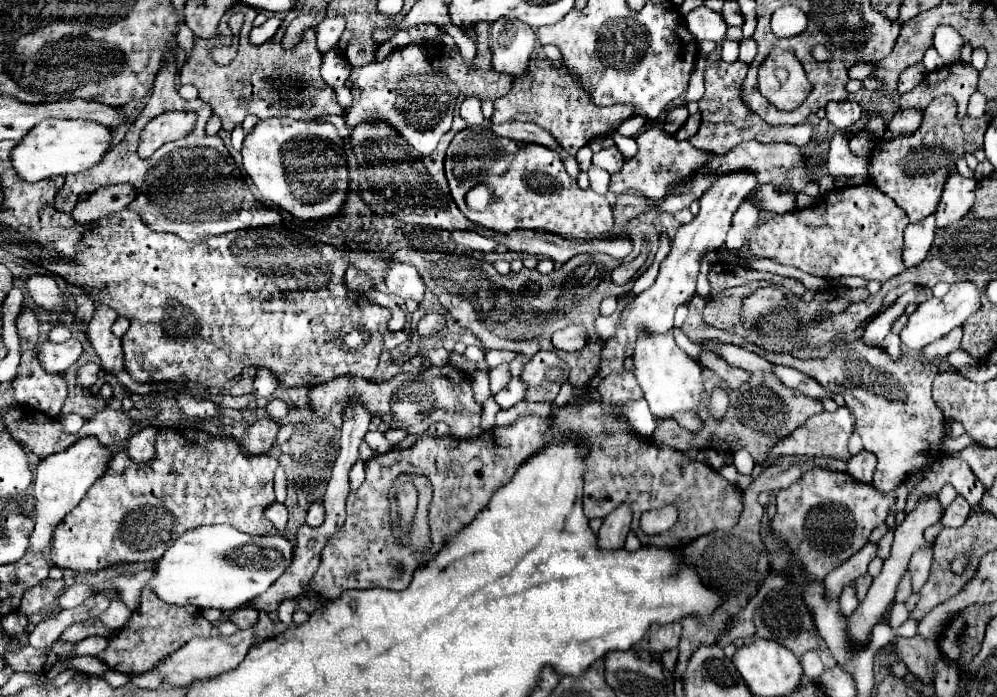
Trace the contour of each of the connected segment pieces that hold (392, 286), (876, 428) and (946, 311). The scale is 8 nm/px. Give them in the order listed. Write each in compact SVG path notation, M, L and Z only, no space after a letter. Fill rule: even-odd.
M387 260L385 284L391 294L397 294L401 298L413 298L415 302L421 302L425 296L425 284L419 272L409 264Z
M855 340L843 346L837 346L833 354L829 354L825 360L797 360L797 364L783 362L787 366L795 366L803 374L815 378L823 388L831 392L839 392L845 398L847 408L855 414L855 432L863 438L863 448L873 452L879 462L873 476L873 486L879 492L891 492L895 490L909 474L915 474L927 466L927 456L941 456L943 454L943 412L937 408L937 404L931 398L931 382L935 378L937 364L923 364L919 358L907 358L901 356L899 360L893 360L885 350L867 346L863 340ZM857 354L857 362L851 360L851 356Z
M957 282L957 284L951 284L951 290L943 298L925 300L923 304L917 306L917 310L913 314L909 314L909 320L907 320L907 324L903 326L903 330L899 334L901 344L907 346L913 352L921 352L933 340L937 340L937 338L949 334L953 328L961 326L973 312L979 310L979 306L981 306L979 288L973 282Z

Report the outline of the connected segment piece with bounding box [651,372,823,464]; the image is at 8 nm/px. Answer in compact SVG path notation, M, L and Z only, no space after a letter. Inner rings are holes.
M753 372L751 378L743 388L729 390L729 408L727 416L723 420L715 420L707 408L699 408L697 414L703 420L703 430L699 434L691 434L683 426L679 426L675 420L663 420L655 432L653 432L653 442L655 444L665 444L675 450L687 452L687 450L699 450L699 448L715 448L725 454L733 454L737 450L747 450L755 464L761 464L767 454L767 450L781 438L785 438L789 432L795 428L803 426L803 422L813 416L823 412L823 404L815 398L809 398L801 394L799 390L787 388L773 372Z

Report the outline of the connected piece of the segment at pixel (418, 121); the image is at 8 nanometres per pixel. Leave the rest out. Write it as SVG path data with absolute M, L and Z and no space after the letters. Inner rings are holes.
M421 42L409 44L391 52L379 64L365 64L351 68L349 90L353 96L351 108L345 110L343 120L349 128L359 122L389 122L419 154L431 154L443 134L451 128L453 108L457 100L457 88L449 76L435 70L427 60L427 50Z

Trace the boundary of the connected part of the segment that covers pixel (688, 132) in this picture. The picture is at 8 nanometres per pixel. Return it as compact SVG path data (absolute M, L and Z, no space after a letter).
M697 112L697 114L691 114L689 118L687 118L687 122L683 124L683 128L679 128L679 132L675 132L675 138L677 140L687 140L687 138L691 138L697 130L699 130L699 124L701 124L701 114Z

